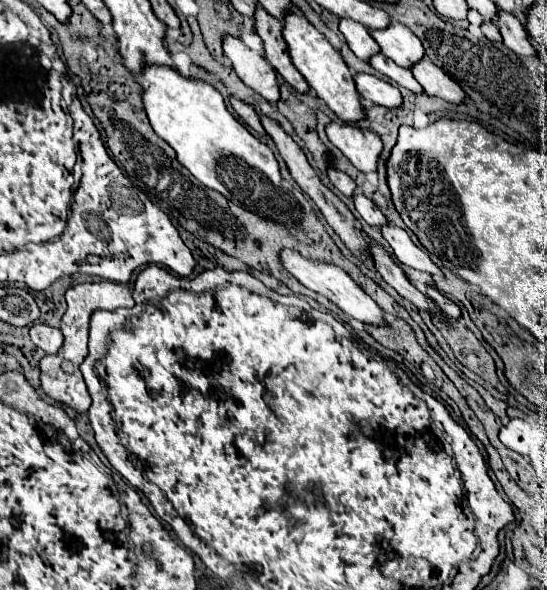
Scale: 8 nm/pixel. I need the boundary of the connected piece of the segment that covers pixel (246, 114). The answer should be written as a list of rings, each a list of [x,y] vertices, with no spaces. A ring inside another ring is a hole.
[[[231,97],[231,107],[233,107],[233,111],[239,115],[239,119],[241,119],[247,127],[251,127],[251,129],[253,129],[255,133],[259,133],[259,135],[265,135],[265,129],[263,129],[263,125],[261,125],[261,119],[259,119],[259,115],[253,111],[251,105],[247,105],[247,103],[243,103],[243,101]]]

